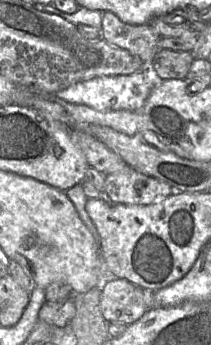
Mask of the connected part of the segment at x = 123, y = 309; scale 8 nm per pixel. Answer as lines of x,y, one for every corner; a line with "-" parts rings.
111,278
101,285
100,309
108,323
131,324
149,309
143,290
125,279

